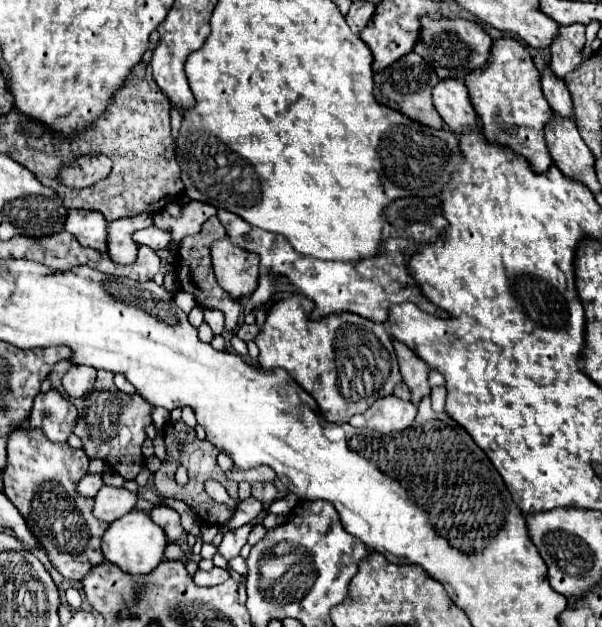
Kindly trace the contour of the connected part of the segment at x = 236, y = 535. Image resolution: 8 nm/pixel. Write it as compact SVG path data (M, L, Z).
M244 525L244 527L236 529L236 531L226 533L226 535L222 537L222 543L218 545L218 553L220 553L226 561L238 557L238 555L240 555L240 549L246 545L246 539L248 539L248 533L250 533L250 531L252 531L252 525Z

